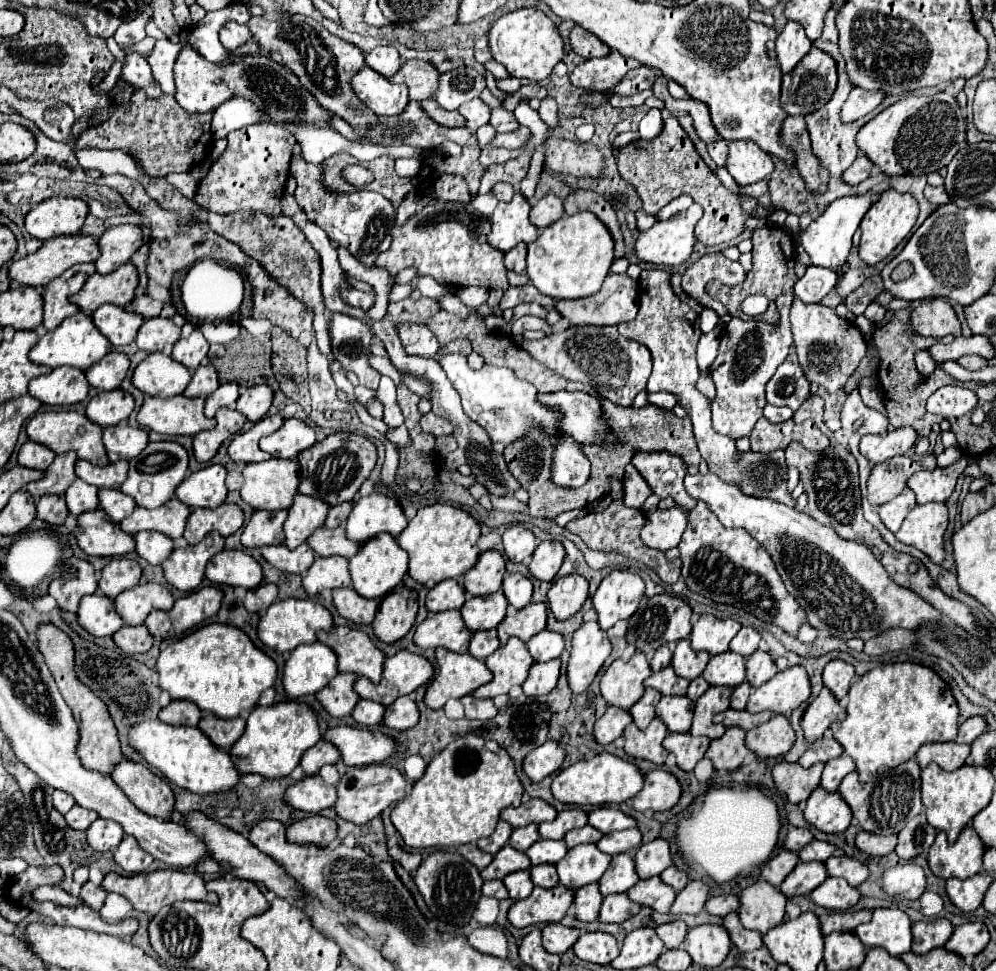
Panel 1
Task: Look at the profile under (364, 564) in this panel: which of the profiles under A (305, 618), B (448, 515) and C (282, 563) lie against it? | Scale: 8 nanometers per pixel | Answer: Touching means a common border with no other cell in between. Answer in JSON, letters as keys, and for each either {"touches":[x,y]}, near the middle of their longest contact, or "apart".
{"A":"apart","B":{"touches":[405,552]},"C":"apart"}

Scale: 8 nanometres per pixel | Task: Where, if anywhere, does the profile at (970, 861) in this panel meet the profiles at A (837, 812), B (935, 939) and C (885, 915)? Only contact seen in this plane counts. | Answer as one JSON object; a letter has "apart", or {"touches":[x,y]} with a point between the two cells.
{"A":"apart","B":"apart","C":"apart"}

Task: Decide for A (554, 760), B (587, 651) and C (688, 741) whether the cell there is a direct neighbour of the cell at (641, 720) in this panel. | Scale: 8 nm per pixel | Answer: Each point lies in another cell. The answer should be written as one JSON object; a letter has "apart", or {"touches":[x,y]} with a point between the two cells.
{"A":"apart","B":"apart","C":"apart"}

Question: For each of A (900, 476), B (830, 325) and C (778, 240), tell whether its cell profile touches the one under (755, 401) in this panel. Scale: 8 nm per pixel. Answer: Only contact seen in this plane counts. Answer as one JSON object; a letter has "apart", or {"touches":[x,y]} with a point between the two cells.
{"A":"apart","B":{"touches":[790,322]},"C":{"touches":[782,294]}}

